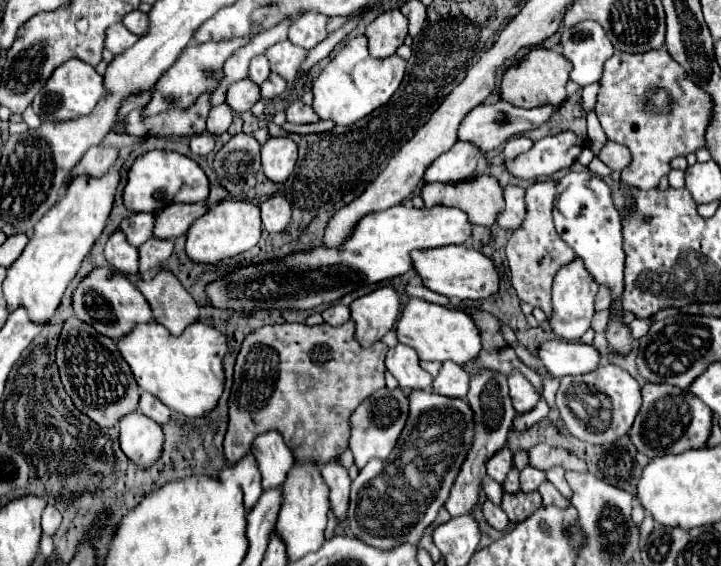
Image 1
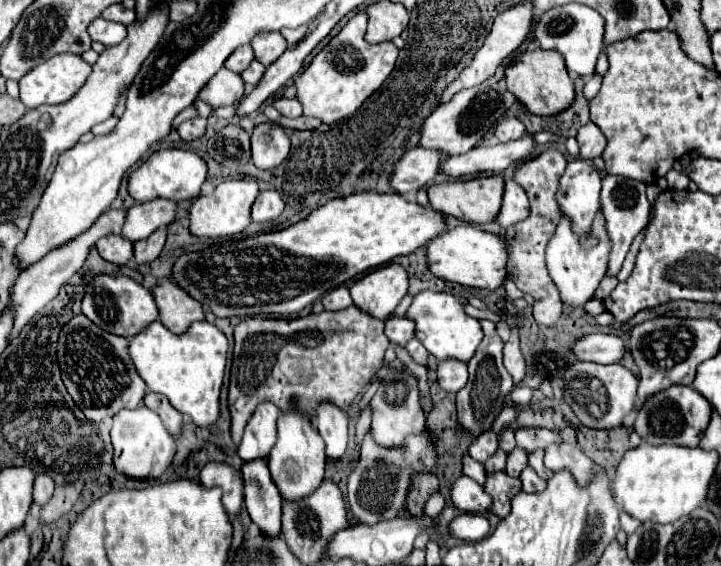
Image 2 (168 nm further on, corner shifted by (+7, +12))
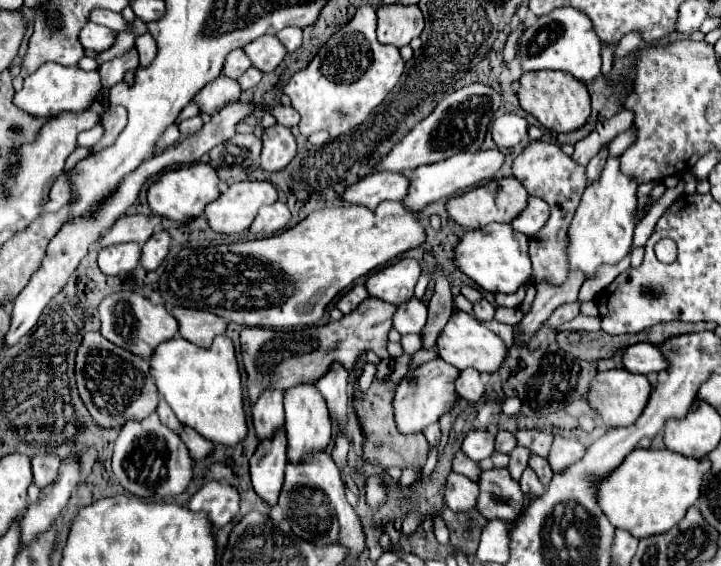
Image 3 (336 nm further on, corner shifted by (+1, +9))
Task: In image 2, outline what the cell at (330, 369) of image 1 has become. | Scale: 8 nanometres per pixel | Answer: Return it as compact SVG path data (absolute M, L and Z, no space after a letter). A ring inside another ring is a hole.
M349 306L337 312L323 310L321 314L309 314L295 320L275 320L275 318L245 318L235 326L235 350L233 350L233 366L231 366L231 382L229 382L229 410L231 410L231 436L233 442L239 444L243 436L243 428L251 418L253 410L259 402L273 400L273 404L281 410L299 406L301 412L315 418L315 408L323 400L331 400L339 408L347 410L353 398L363 392L373 374L383 364L383 354L389 346L389 338L383 332L383 320L373 318L361 308ZM291 398L299 398L299 404L293 404Z

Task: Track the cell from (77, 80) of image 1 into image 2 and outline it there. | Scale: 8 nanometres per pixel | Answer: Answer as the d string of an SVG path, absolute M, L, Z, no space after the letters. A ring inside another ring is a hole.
M71 54L53 56L45 62L41 62L39 66L35 66L31 72L27 72L19 80L19 90L21 90L19 100L27 108L37 108L43 104L63 104L79 92L79 88L85 84L89 74L91 74L91 66L81 56L71 56Z

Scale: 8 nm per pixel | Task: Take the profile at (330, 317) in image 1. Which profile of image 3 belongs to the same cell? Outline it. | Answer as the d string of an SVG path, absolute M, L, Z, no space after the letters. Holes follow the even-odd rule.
M357 283L357 285L353 285L339 301L337 301L337 309L341 311L341 313L349 313L349 311L353 311L363 299L367 299L369 295L367 295L367 291L365 291L365 285L363 283Z

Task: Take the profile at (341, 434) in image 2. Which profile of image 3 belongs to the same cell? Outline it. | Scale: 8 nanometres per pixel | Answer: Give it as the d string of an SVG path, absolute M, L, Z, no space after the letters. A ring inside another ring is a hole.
M333 365L329 369L329 375L325 375L315 383L329 407L331 421L339 431L347 427L347 411L349 411L347 383L349 383L349 373L341 365Z

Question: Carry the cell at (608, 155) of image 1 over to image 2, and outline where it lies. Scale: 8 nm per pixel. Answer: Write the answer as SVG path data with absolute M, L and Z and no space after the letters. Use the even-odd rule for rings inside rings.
M593 122L581 126L575 138L579 144L579 158L583 158L583 160L593 160L593 158L601 156L603 148L607 146L607 138L599 130L599 126Z

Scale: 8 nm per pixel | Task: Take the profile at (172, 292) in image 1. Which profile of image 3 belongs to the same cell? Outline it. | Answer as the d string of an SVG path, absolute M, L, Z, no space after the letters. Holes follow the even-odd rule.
M173 307L171 313L179 323L179 335L199 347L209 347L213 337L225 333L225 327L227 327L225 319L209 311Z

